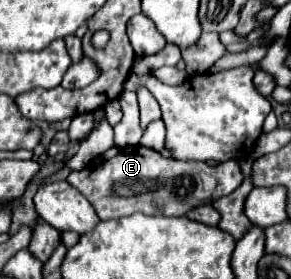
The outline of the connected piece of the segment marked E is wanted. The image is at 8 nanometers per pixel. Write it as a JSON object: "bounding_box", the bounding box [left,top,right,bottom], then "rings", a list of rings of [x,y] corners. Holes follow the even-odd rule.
{"bounding_box":[67,145,243,221],"rings":[[[137,145],[137,147],[111,147],[103,155],[95,157],[85,169],[71,171],[69,177],[67,177],[67,183],[73,185],[79,193],[83,193],[89,199],[89,203],[95,207],[95,211],[97,211],[101,221],[125,217],[125,215],[131,215],[131,213],[137,213],[137,211],[141,211],[145,215],[181,217],[187,211],[191,211],[193,207],[197,207],[197,205],[213,203],[215,199],[233,193],[239,187],[241,181],[243,181],[243,175],[241,175],[241,169],[239,169],[237,161],[225,161],[225,163],[221,163],[217,167],[209,167],[209,165],[199,163],[199,161],[165,159],[159,151],[149,149],[149,147],[141,147],[141,145]],[[203,175],[209,175],[209,177],[215,179],[215,183],[217,183],[215,191],[205,191],[203,179],[201,179]]]}

